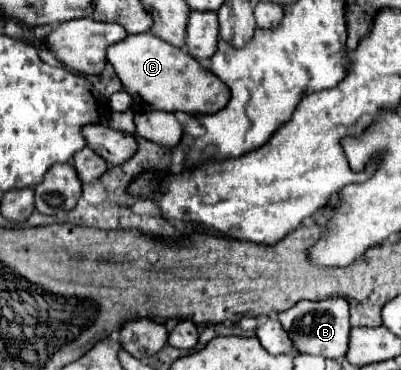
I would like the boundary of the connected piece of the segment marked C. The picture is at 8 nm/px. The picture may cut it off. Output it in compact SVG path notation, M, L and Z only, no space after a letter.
M139 33L139 35L127 35L123 41L111 45L107 49L107 61L113 65L115 75L123 83L123 89L135 99L135 95L141 99L141 103L149 109L161 109L161 111L185 111L185 113L215 113L221 111L229 101L229 87L221 83L209 69L201 67L189 53L185 53L179 47L173 47L165 41L161 41L153 33Z

